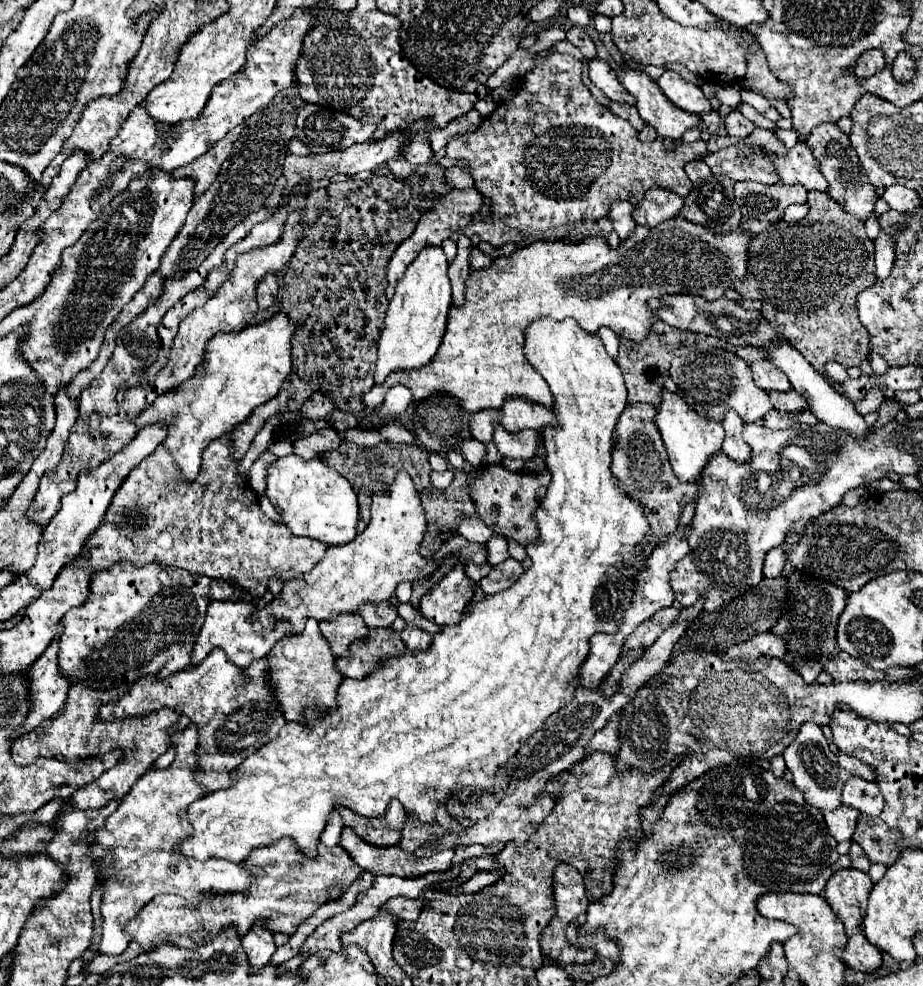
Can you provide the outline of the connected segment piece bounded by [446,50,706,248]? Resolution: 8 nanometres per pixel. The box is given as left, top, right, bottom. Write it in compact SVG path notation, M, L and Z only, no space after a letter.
M548 50L550 54L536 54L536 64L534 68L522 76L522 80L518 82L516 86L516 92L514 96L506 98L506 100L500 100L496 110L484 118L482 126L476 130L476 132L468 132L468 134L462 134L462 136L456 136L448 146L446 146L446 156L448 158L460 158L460 160L468 160L470 162L470 174L472 178L476 180L476 186L478 186L478 192L482 196L486 196L490 200L490 206L492 206L492 220L476 220L476 222L470 222L466 228L464 228L464 234L466 236L478 236L480 240L484 242L490 242L492 246L500 248L508 242L520 246L522 242L526 242L530 236L534 234L540 234L540 232L546 232L550 228L560 228L560 226L566 226L566 224L576 224L576 222L582 222L580 218L584 216L584 220L600 220L606 216L606 212L610 210L610 204L616 202L616 200L626 200L626 202L632 202L632 204L638 204L638 200L642 200L644 192L648 188L666 188L666 190L672 190L676 192L678 196L688 196L690 192L690 186L692 182L688 180L686 182L686 172L684 172L684 164L686 162L692 162L696 158L700 158L704 152L706 152L706 142L702 140L696 140L692 144L688 142L678 142L674 150L666 150L666 146L662 144L662 140L654 140L654 142L640 142L638 140L638 132L630 126L628 120L624 118L618 118L614 116L606 106L602 106L592 94L590 90L584 86L582 82L582 62L576 60L574 56L570 54L562 54L562 52L554 52L554 50Z

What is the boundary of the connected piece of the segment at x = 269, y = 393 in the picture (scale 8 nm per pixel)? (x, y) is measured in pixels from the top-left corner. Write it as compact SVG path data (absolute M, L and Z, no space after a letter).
M276 314L268 322L248 326L240 332L220 332L210 340L206 348L206 362L202 372L182 384L176 392L172 390L160 396L134 420L138 428L154 422L164 422L168 426L168 434L162 440L162 446L168 448L168 452L174 456L186 482L196 480L202 464L202 454L212 440L218 440L238 424L246 422L254 408L278 394L284 378L292 370L292 334L294 326L286 314Z

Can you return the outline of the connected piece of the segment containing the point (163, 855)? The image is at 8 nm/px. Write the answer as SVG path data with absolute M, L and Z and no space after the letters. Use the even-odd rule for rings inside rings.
M190 724L186 730L172 734L170 746L176 748L176 758L166 770L144 772L122 800L122 808L106 820L106 828L98 832L98 848L94 848L94 860L98 860L98 884L102 884L102 938L98 944L100 954L120 956L132 936L124 932L124 924L134 918L144 904L148 904L156 894L178 894L190 902L198 898L200 892L216 888L216 894L230 894L244 890L252 876L262 876L262 868L254 872L246 870L242 864L228 860L206 860L198 862L178 854L178 846L190 834L190 822L186 818L186 806L204 796L204 790L196 784L196 744L198 730ZM112 852L114 864L104 868L102 858ZM178 858L178 870L172 872L168 862Z

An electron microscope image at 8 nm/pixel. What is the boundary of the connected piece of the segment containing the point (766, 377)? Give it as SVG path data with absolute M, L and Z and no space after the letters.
M768 360L752 362L750 370L752 370L754 384L758 388L762 388L762 390L780 390L780 392L790 390L790 382L786 380L786 374L778 372L778 368L768 364Z

